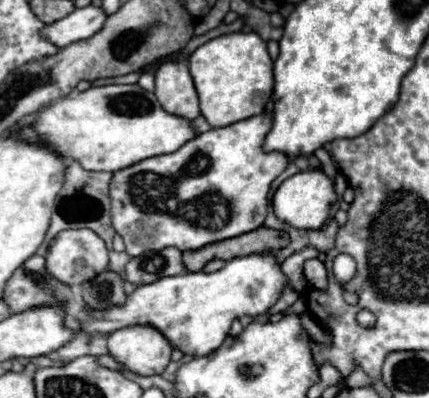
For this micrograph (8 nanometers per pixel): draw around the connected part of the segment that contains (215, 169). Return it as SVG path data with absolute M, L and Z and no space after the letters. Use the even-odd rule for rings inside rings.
M265 111L233 125L201 133L171 155L149 157L131 167L115 171L111 179L111 217L113 229L125 241L125 251L131 257L139 257L147 251L161 251L165 247L189 251L259 229L267 217L267 193L271 183L287 169L291 161L279 151L267 153L263 149L263 139L271 129L271 123L273 113Z

